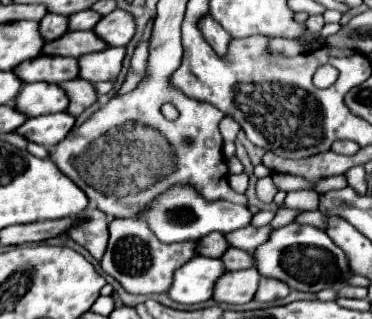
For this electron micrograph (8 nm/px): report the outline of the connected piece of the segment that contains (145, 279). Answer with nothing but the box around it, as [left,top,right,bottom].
[102,219,196,293]

